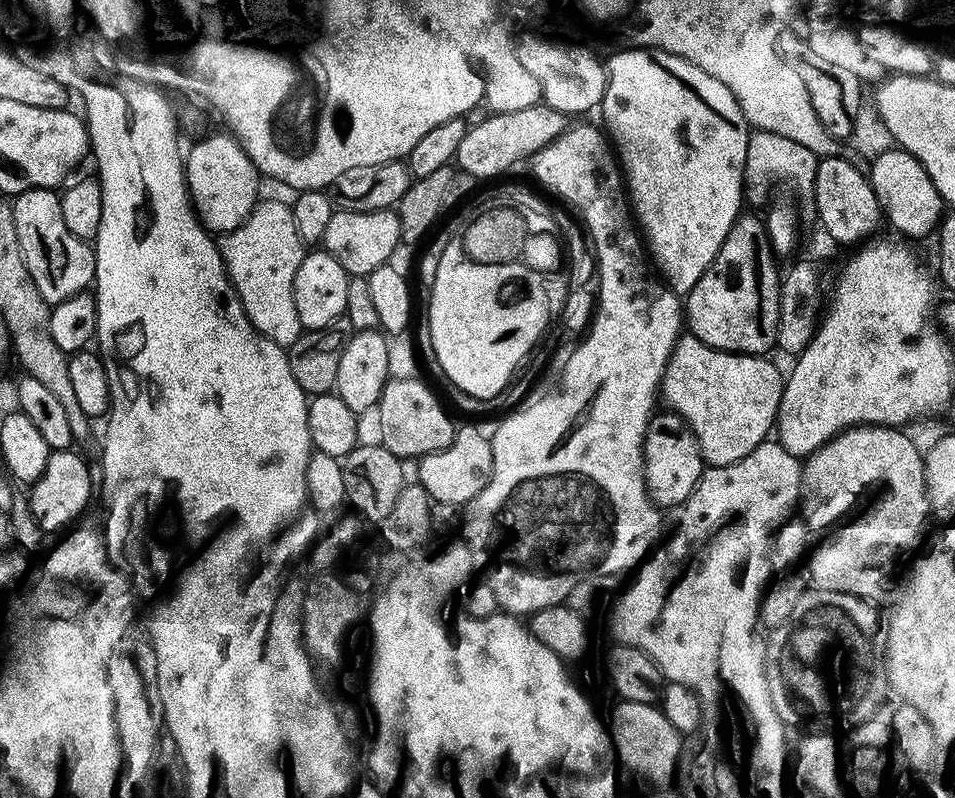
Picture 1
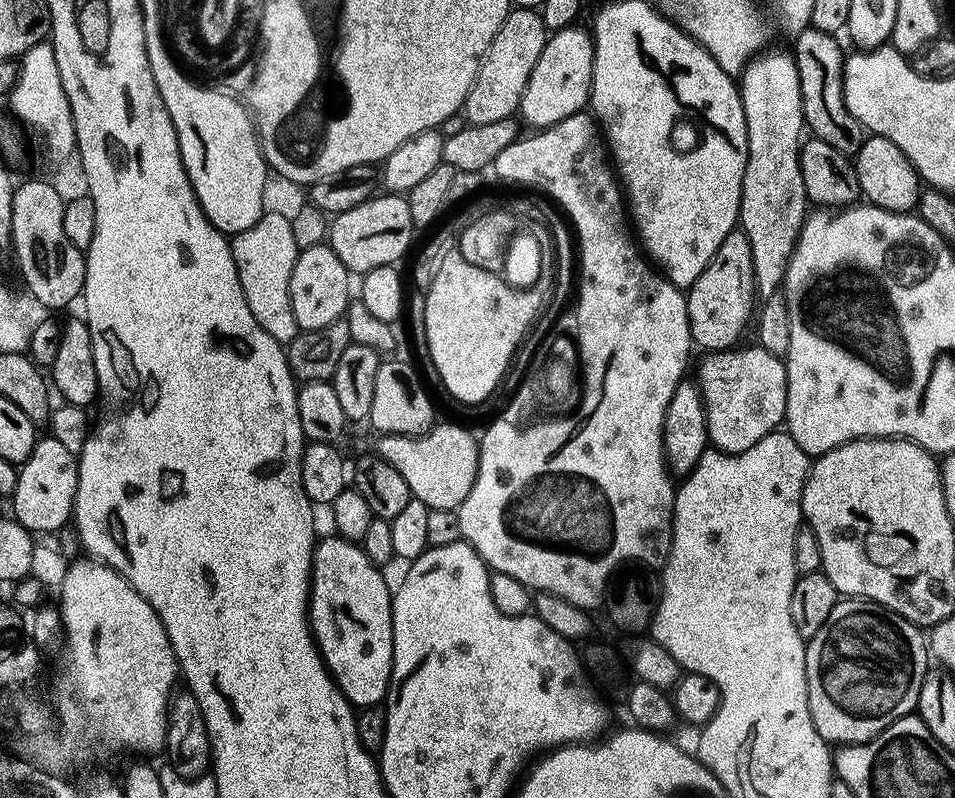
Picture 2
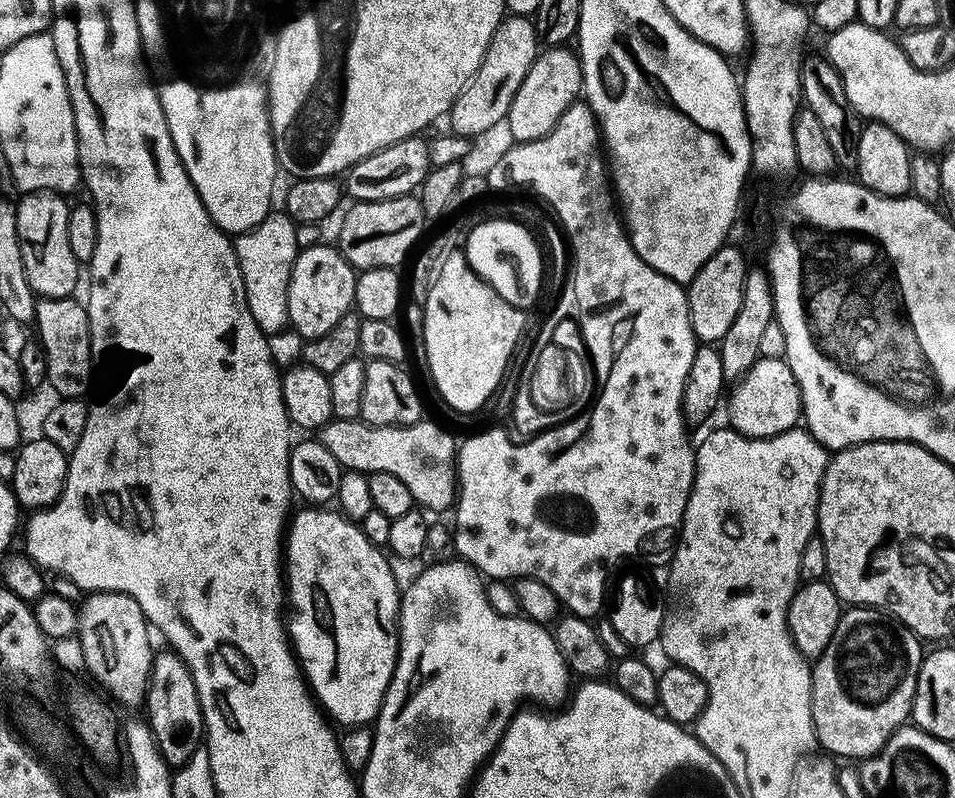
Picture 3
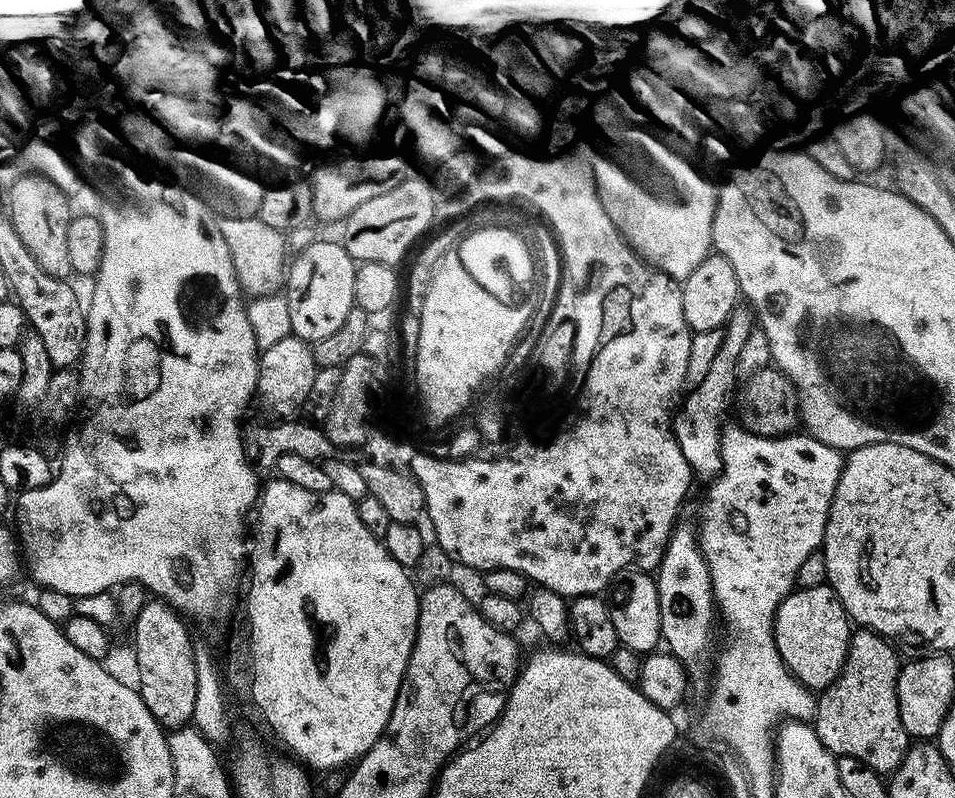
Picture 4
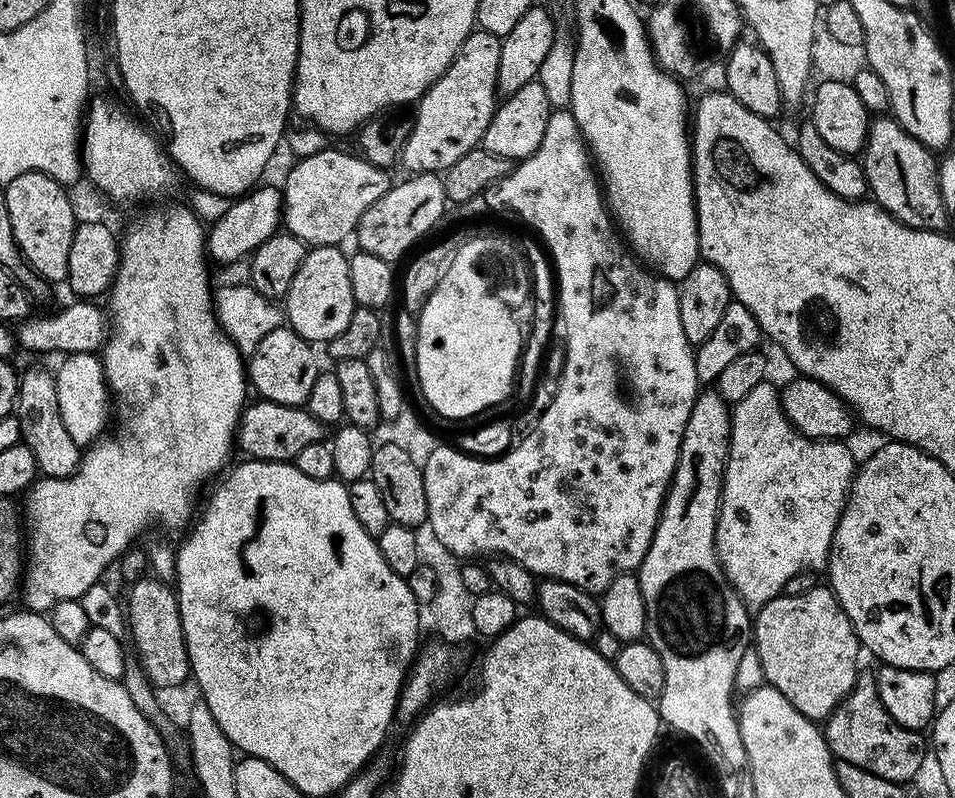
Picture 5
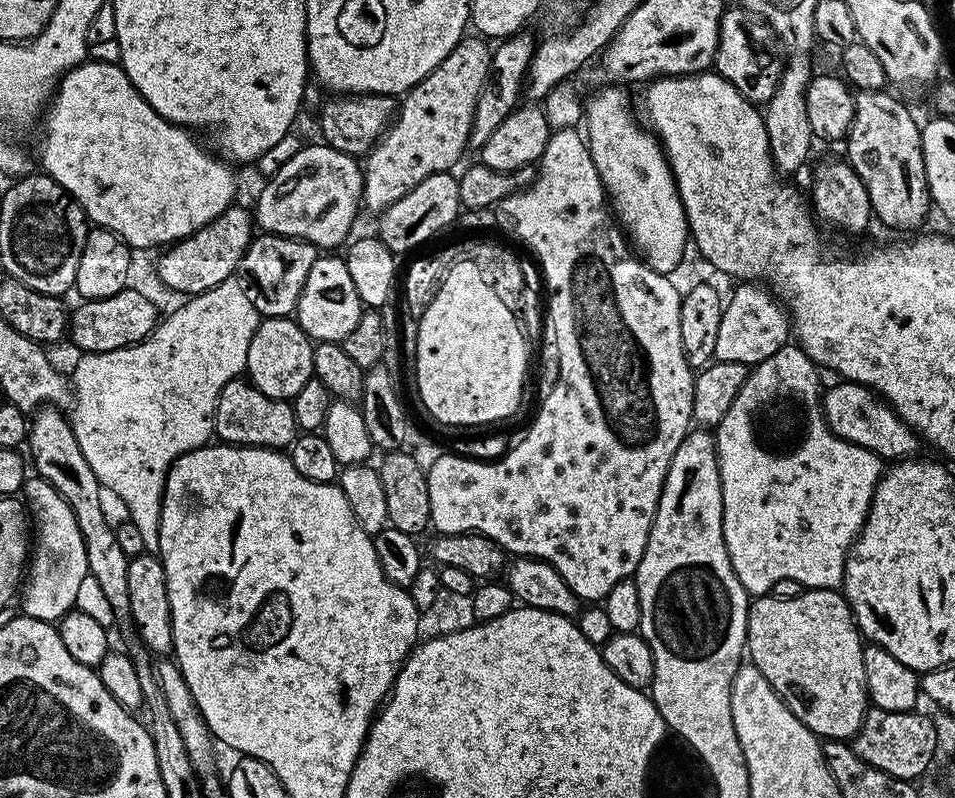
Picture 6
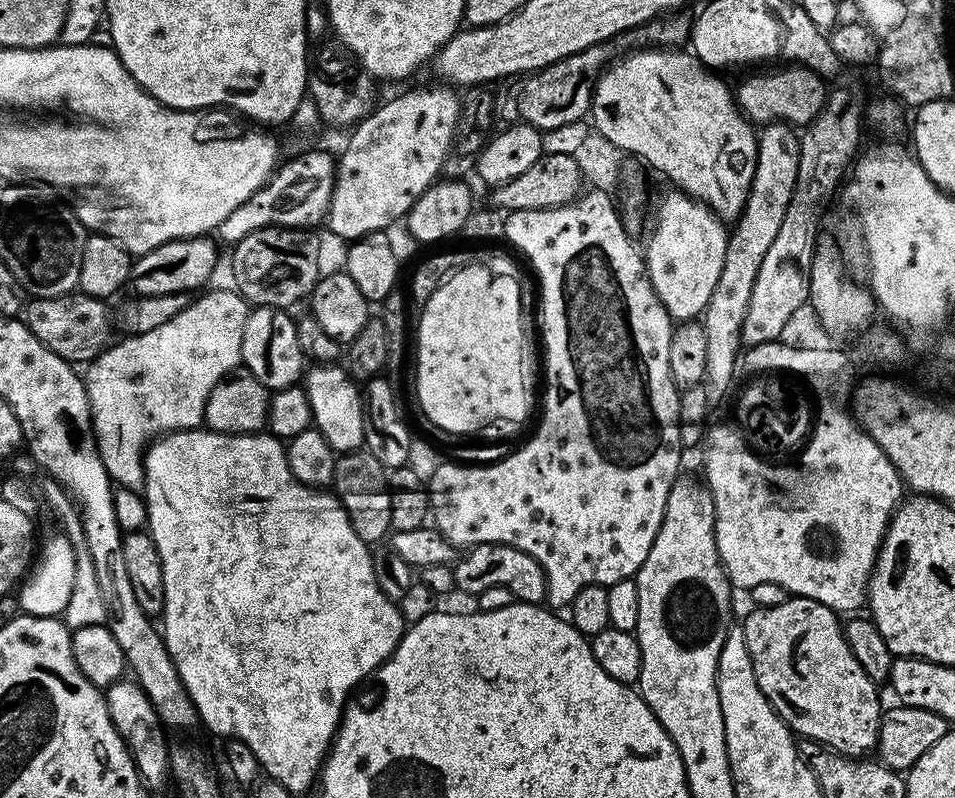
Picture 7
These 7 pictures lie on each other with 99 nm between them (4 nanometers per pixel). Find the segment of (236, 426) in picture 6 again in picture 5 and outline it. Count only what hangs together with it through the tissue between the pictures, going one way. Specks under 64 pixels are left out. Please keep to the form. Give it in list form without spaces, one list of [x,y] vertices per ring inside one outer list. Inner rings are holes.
[[[263,398],[257,399],[257,404],[249,403],[244,411],[240,413],[240,423],[238,425],[238,448],[244,451],[245,457],[254,460],[279,460],[281,462],[295,461],[298,450],[302,446],[310,446],[314,442],[324,440],[326,434],[325,425],[309,414],[307,407],[294,404],[279,404],[273,400]]]

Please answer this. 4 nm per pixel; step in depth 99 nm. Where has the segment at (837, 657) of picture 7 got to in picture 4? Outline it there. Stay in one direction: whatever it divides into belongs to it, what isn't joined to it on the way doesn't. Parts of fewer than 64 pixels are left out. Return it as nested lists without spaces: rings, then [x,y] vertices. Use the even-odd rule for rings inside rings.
[[[827,586],[800,588],[789,596],[780,612],[780,646],[792,667],[803,679],[820,682],[827,677],[840,655],[846,635],[846,613],[838,598]]]

